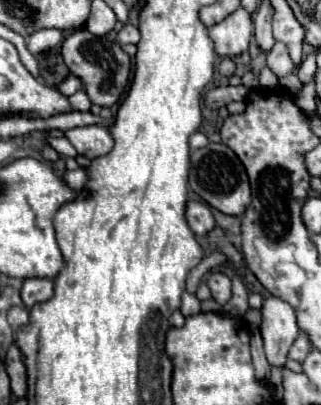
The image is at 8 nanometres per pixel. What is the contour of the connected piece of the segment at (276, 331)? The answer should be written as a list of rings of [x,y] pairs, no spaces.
[[[267,297],[261,313],[263,313],[261,335],[265,343],[267,361],[273,367],[283,367],[287,361],[287,351],[295,337],[299,335],[295,311],[289,303],[277,297]]]

